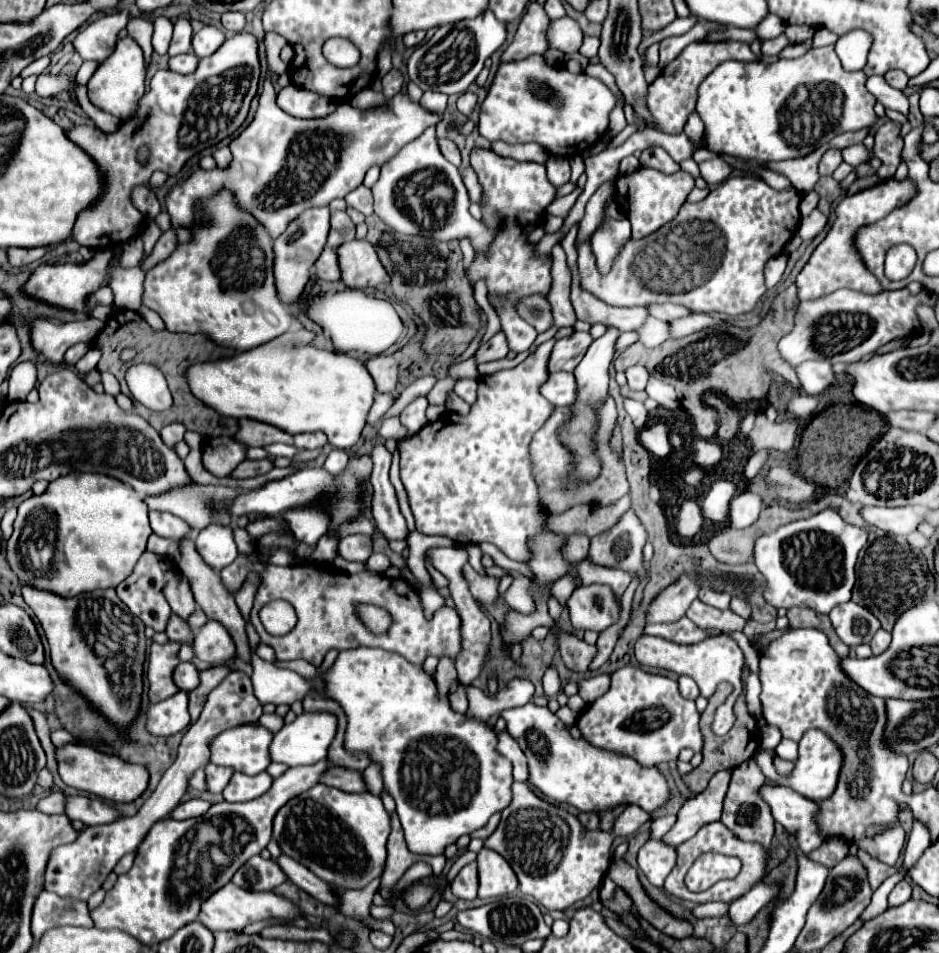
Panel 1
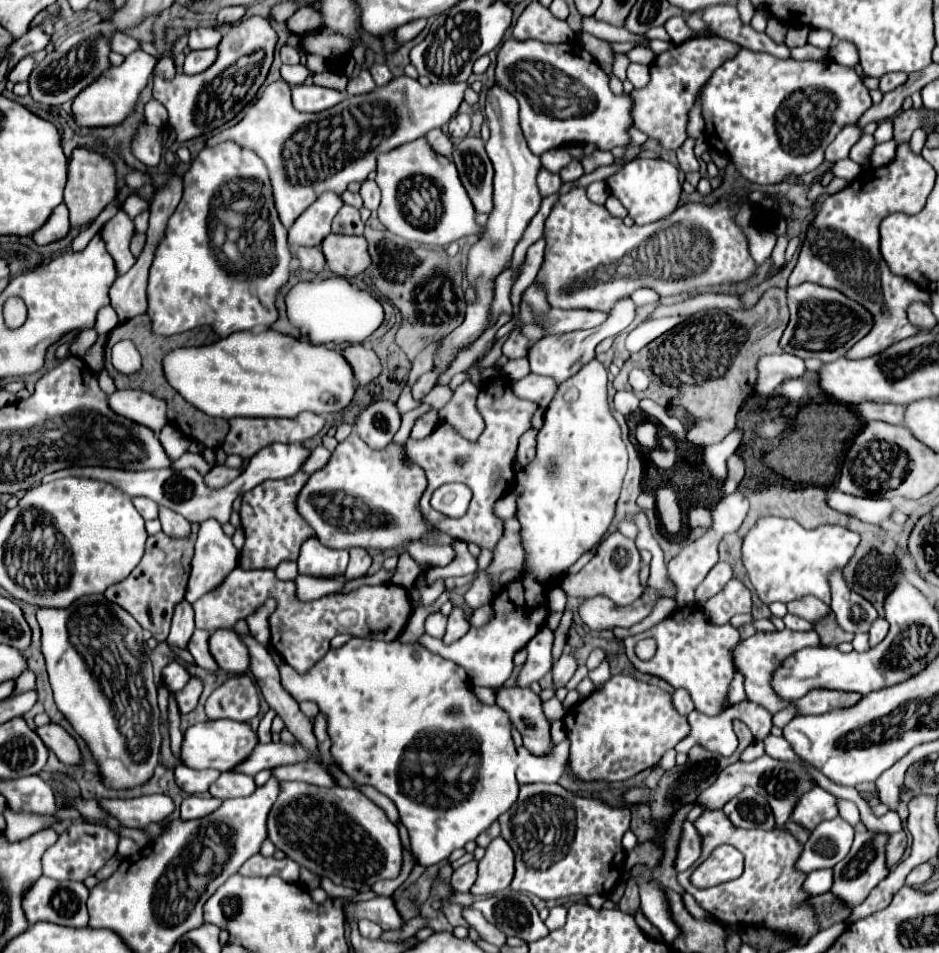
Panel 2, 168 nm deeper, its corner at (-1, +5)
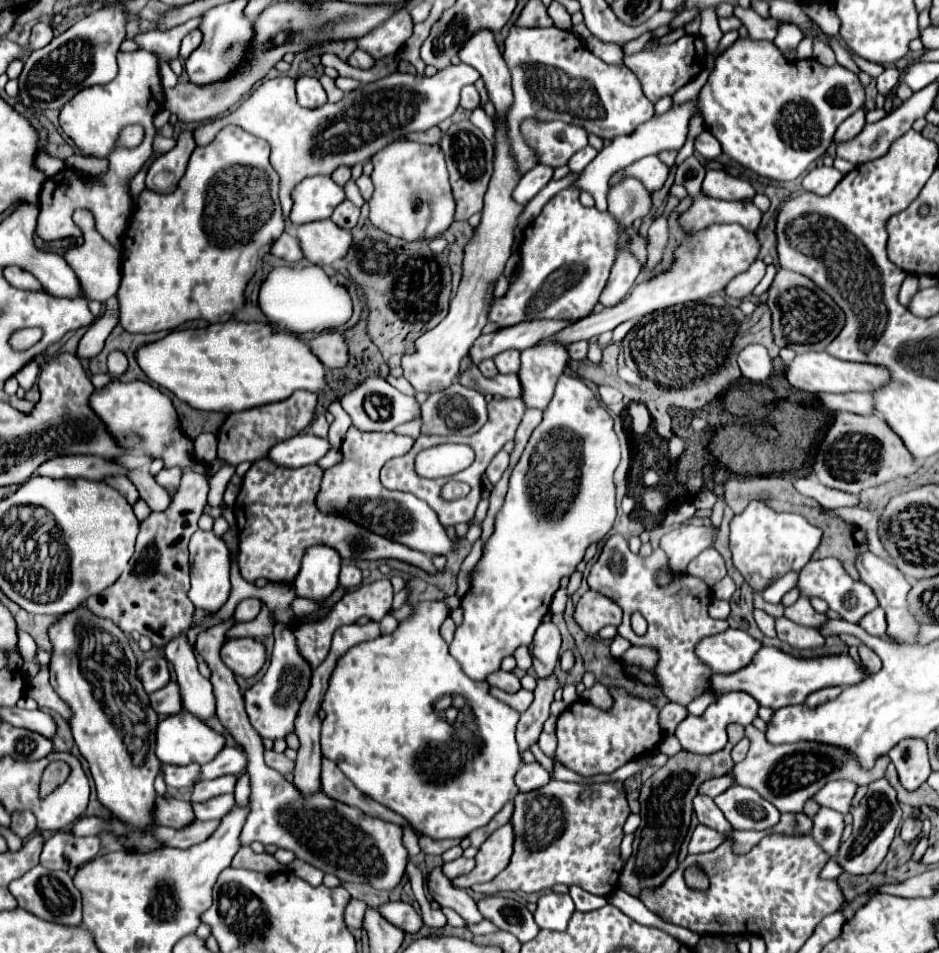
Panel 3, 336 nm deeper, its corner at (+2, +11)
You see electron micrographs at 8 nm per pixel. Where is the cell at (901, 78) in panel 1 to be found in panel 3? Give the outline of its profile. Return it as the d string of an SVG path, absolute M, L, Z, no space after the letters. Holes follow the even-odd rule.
M885 68L885 72L877 78L877 90L879 94L887 96L889 90L899 82L899 70L897 68Z

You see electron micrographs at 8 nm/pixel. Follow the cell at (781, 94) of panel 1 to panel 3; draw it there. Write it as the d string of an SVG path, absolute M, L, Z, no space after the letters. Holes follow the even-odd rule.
M735 40L699 94L705 128L721 142L723 152L755 174L779 182L795 180L823 156L837 126L863 102L865 90L845 66L823 66L813 58L783 60L767 40Z

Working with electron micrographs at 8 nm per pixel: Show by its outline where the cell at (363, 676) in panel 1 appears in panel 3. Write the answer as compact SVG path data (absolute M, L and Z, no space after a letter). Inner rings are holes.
M443 600L417 602L415 614L411 618L403 620L393 634L379 636L375 640L361 642L361 644L355 644L353 648L349 648L349 652L345 652L345 656L341 656L341 660L337 660L337 668L333 670L333 676L329 678L329 688L327 688L323 704L321 704L321 710L325 712L325 718L321 724L321 752L323 752L323 756L333 760L339 766L339 770L361 792L365 792L373 800L377 800L377 802L385 804L387 808L395 810L397 814L401 814L421 836L427 836L431 840L465 838L473 830L483 828L507 802L511 802L517 796L517 786L513 782L513 776L519 770L519 766L523 764L517 742L515 742L515 726L519 720L519 712L513 710L511 706L507 706L505 702L499 702L497 698L493 698L489 694L487 682L475 684L475 680L465 676L465 672L461 670L457 660L453 660L453 656L449 656L447 642L439 634L439 628L447 616L449 616L449 606Z

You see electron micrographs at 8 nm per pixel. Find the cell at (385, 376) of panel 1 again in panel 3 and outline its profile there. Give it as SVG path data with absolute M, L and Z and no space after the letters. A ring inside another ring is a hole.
M339 330L325 332L309 340L309 346L327 368L345 368L349 364L349 358L351 358L349 348L347 348L345 336Z

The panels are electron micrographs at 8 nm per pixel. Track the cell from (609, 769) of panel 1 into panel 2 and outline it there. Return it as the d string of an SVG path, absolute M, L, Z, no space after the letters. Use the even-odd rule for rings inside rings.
M500 686L496 704L504 708L522 734L524 746L532 754L544 754L550 750L550 724L542 712L542 702L528 686Z

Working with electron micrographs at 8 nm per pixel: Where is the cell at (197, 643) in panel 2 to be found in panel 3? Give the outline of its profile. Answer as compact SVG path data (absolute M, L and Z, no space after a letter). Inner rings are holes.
M232 618L197 634L195 650L203 656L211 670L209 680L217 698L219 720L249 754L247 772L251 776L251 812L241 832L241 844L247 846L255 840L261 844L275 844L279 848L295 852L299 860L323 870L325 874L335 874L343 882L347 882L347 878L367 876L367 882L373 888L393 890L405 874L407 864L407 850L401 842L401 828L397 824L377 820L375 816L365 816L365 812L357 812L357 808L349 808L349 804L339 804L339 800L329 800L323 790L317 792L317 796L301 796L293 788L293 782L277 774L273 768L265 766L261 736L249 724L243 696L233 672L219 658L219 648L223 646L225 632L236 622Z

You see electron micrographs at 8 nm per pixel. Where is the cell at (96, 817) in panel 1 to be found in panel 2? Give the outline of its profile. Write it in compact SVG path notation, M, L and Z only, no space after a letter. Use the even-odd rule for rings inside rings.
M150 794L132 800L100 800L104 810L112 810L124 826L148 826L152 822L164 822L174 812L174 800L166 794Z

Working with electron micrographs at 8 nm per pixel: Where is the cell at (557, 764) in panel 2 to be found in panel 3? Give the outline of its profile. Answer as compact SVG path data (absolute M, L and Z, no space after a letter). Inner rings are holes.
M531 762L531 764L523 764L521 770L515 774L515 784L521 792L529 792L529 790L537 790L541 786L545 786L551 780L549 772L539 764L539 762Z

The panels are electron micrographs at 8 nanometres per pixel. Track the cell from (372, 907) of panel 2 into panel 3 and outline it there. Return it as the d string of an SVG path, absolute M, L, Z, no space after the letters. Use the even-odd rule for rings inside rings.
M401 900L385 902L385 904L377 906L377 910L381 912L381 916L385 916L389 922L393 922L397 928L401 928L409 934L415 934L423 926L421 914L417 914L413 910L413 906L407 902L401 902Z

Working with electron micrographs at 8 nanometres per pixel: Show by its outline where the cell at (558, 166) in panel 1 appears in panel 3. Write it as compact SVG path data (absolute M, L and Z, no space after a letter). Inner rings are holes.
M587 146L587 148L583 148L583 150L579 150L571 160L569 160L569 170L571 172L583 172L585 170L585 166L593 160L597 156L597 150L593 150L591 146Z

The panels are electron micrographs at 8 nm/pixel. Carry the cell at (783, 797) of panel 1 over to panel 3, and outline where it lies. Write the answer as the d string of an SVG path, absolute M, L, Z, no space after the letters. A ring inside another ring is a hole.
M837 780L837 782L829 782L825 784L817 796L813 796L813 800L819 804L819 806L825 806L825 808L833 808L837 812L847 812L849 810L849 804L851 804L851 798L857 790L857 784L849 782L849 780Z

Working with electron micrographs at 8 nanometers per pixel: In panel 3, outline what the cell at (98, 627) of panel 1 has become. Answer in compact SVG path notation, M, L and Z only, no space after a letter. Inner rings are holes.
M85 604L75 608L73 612L67 612L65 616L59 616L57 622L53 622L47 630L49 642L51 642L51 686L59 694L61 700L65 700L67 708L73 712L71 716L71 732L75 738L75 744L81 752L81 756L89 762L89 770L97 788L99 800L111 810L113 816L129 824L129 834L127 834L127 848L135 852L151 852L159 848L159 844L153 840L153 836L145 832L145 826L151 824L153 820L151 810L155 804L155 788L153 780L159 772L161 762L155 756L155 732L159 724L157 712L153 712L149 704L149 694L145 692L139 676L137 676L137 666L139 662L135 660L135 654L131 650L131 640L113 620L105 620L101 616L93 616Z

